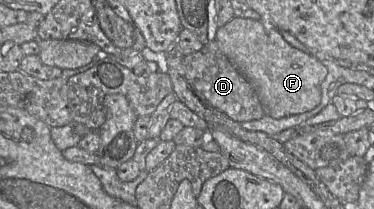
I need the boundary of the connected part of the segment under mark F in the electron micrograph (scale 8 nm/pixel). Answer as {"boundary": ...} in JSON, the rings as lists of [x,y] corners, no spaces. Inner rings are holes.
{"boundary":[[[234,16],[230,21],[218,27],[215,41],[220,51],[230,63],[249,81],[254,88],[265,115],[279,119],[301,114],[314,109],[322,99],[321,85],[327,76],[326,66],[315,56],[291,46],[278,29],[268,27],[260,20]]]}

